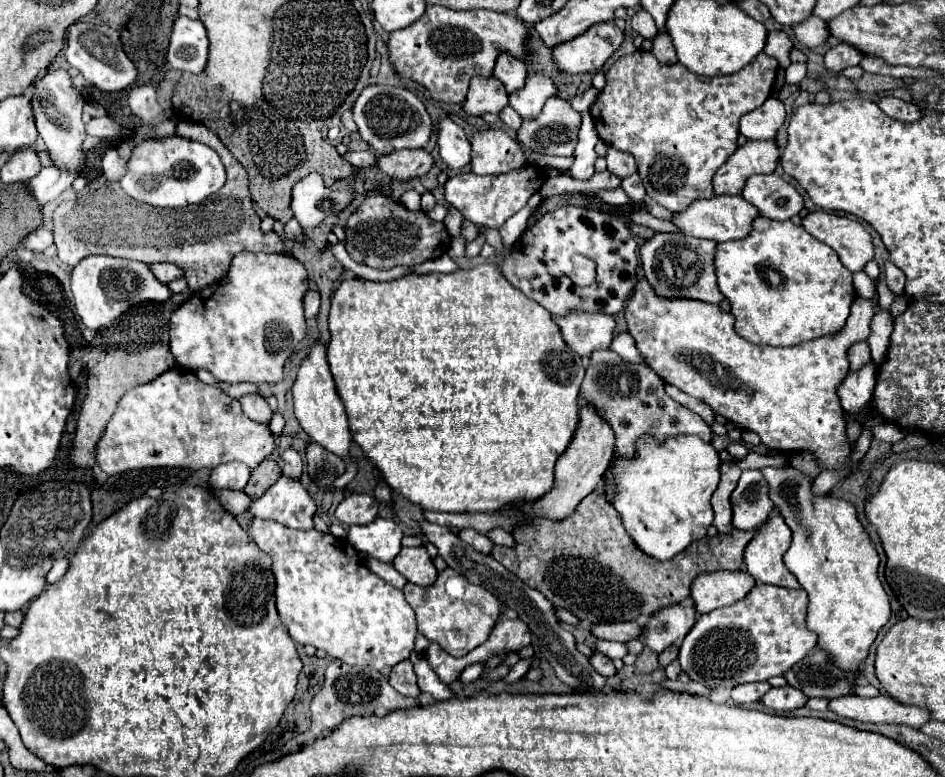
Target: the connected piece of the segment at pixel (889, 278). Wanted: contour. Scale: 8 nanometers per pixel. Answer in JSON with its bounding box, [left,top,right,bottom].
[884,261,906,297]

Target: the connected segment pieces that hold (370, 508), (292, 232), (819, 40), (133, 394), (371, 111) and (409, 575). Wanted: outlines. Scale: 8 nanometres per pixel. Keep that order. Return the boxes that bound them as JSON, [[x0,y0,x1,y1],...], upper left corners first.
[[336,495,378,525],[284,219,304,241],[792,17,828,49],[96,369,276,475],[352,85,432,155],[392,547,438,587]]

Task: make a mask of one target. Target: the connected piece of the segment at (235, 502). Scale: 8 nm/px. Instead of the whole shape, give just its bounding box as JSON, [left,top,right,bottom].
[212,489,252,515]

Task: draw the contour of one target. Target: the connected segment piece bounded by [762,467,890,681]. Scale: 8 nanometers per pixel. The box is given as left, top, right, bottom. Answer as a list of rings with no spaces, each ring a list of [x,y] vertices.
[[[764,467],[762,475],[770,483],[770,499],[774,501],[774,505],[778,507],[780,515],[786,519],[790,529],[794,531],[794,539],[784,555],[784,563],[796,575],[802,589],[808,593],[808,611],[806,611],[808,631],[812,631],[818,637],[818,649],[826,651],[830,655],[830,661],[838,669],[846,671],[846,677],[854,681],[862,675],[864,661],[868,657],[874,639],[878,637],[878,631],[890,619],[890,601],[878,579],[878,563],[880,563],[878,553],[868,533],[860,525],[854,505],[848,505],[848,501],[844,499],[812,495],[810,491],[812,483],[792,467],[788,469]]]

